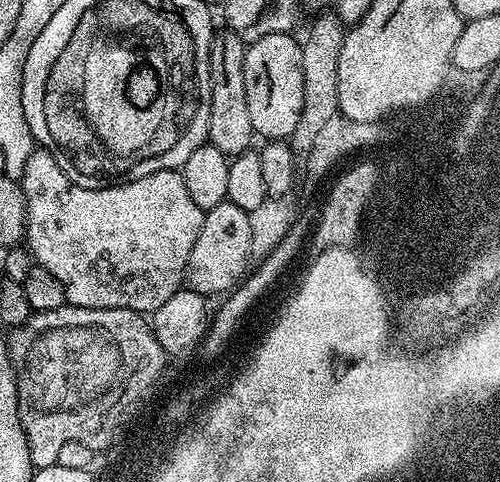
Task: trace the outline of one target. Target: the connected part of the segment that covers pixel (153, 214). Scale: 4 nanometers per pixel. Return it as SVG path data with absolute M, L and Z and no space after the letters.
M34 150L27 158L27 166L23 166L23 174L19 177L23 198L25 199L25 233L24 243L27 245L29 255L36 263L43 265L59 282L63 282L66 301L75 308L129 308L132 312L151 314L167 302L175 293L182 291L185 279L187 258L191 254L191 246L195 246L195 238L205 221L205 212L187 194L187 186L183 182L180 171L168 168L159 170L155 174L147 174L138 180L127 180L120 184L113 184L109 188L84 188L67 178L63 170L59 170L59 162L50 152Z

